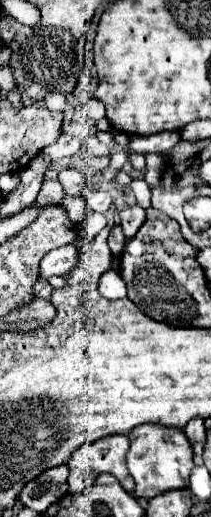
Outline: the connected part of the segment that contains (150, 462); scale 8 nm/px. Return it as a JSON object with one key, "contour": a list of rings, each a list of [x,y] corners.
{"contour":[[[140,425],[136,431],[128,433],[130,451],[128,451],[128,471],[136,481],[134,497],[152,499],[172,489],[188,489],[188,475],[194,467],[192,461],[192,443],[188,441],[182,429]]]}

